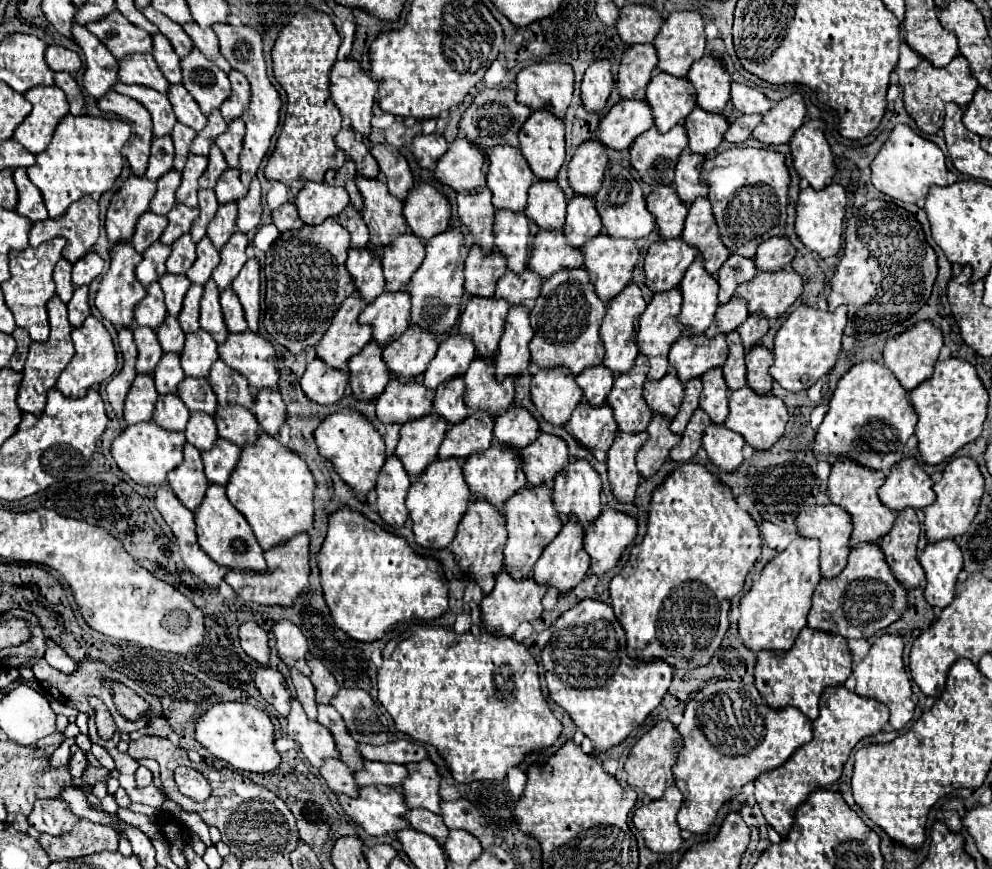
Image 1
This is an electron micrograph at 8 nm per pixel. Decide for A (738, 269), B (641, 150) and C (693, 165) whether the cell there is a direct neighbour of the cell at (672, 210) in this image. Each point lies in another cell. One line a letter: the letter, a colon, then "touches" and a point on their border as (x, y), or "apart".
A: apart
B: touches (662, 184)
C: touches (679, 197)

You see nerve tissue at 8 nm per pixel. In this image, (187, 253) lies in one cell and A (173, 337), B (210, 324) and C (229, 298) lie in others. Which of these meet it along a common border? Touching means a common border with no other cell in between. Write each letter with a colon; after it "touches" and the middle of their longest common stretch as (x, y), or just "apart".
A: apart
B: apart
C: apart

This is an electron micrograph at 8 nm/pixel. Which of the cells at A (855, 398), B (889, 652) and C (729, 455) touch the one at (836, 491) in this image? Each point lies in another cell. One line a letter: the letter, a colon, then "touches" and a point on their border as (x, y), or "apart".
A: touches (860, 466)
B: apart
C: apart

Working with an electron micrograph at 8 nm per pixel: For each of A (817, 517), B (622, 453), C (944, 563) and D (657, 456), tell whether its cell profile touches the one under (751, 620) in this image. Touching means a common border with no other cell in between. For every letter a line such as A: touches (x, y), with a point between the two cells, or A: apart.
A: touches (818, 551)
B: apart
C: apart
D: apart

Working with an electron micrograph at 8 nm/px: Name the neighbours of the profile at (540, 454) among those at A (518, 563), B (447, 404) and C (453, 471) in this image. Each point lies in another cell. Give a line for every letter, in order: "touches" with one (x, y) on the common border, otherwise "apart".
A: touches (537, 487)
B: apart
C: apart

